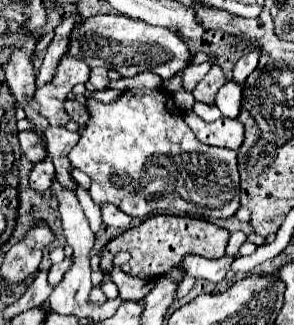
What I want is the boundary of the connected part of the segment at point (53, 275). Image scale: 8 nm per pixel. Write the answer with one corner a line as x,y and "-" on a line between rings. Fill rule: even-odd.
66,258
64,262
54,264
54,266
50,268
50,272
48,272
48,282
50,282
50,286
56,286
56,284
62,280
62,276
64,276
66,270
70,268
70,264
72,264
72,258

